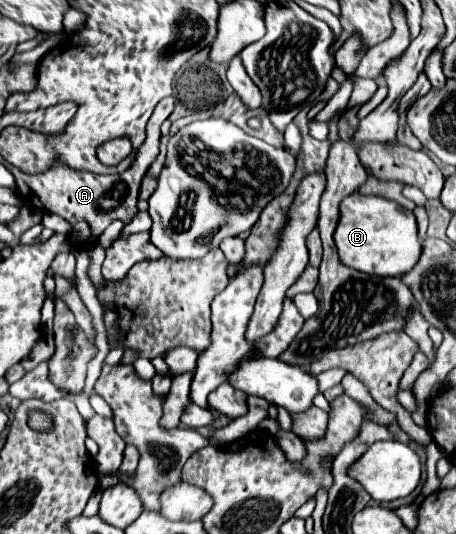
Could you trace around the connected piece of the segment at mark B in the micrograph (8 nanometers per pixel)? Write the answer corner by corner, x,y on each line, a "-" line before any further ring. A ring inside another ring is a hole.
353,194
341,202
341,218
335,230
339,260
363,274
393,276
407,274
423,252
423,242
417,234
417,220
411,210
401,208
393,200
377,196

